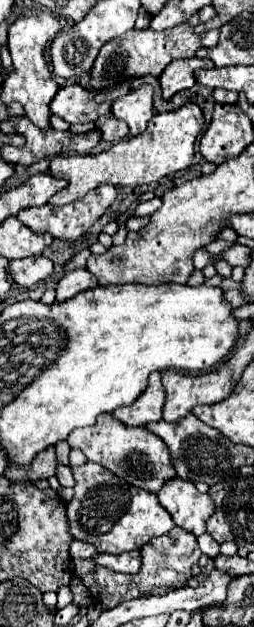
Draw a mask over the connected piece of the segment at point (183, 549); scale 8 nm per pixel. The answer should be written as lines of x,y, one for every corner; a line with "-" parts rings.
176,526
168,534
156,538
154,542
146,544
144,548
140,548
142,566
140,566
140,570
136,574
116,574
114,570
96,566
90,574
86,574
82,578
82,582
90,590
94,600
96,600
96,596
100,598
102,608
114,608
124,600
142,598
142,596
148,596
148,594
166,594
174,584
178,588
186,586
186,582
192,576
200,576
200,572
202,572
200,566
198,566
200,554
202,552
198,548
198,542
196,542
194,534
190,534
184,528

